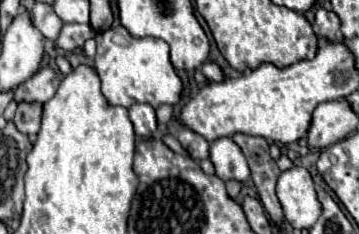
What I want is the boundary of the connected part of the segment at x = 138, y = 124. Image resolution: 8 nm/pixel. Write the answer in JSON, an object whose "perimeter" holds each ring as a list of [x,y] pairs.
{"perimeter":[[[135,103],[129,107],[129,119],[135,127],[135,135],[139,137],[149,137],[157,129],[157,119],[155,119],[155,109],[147,103]]]}

